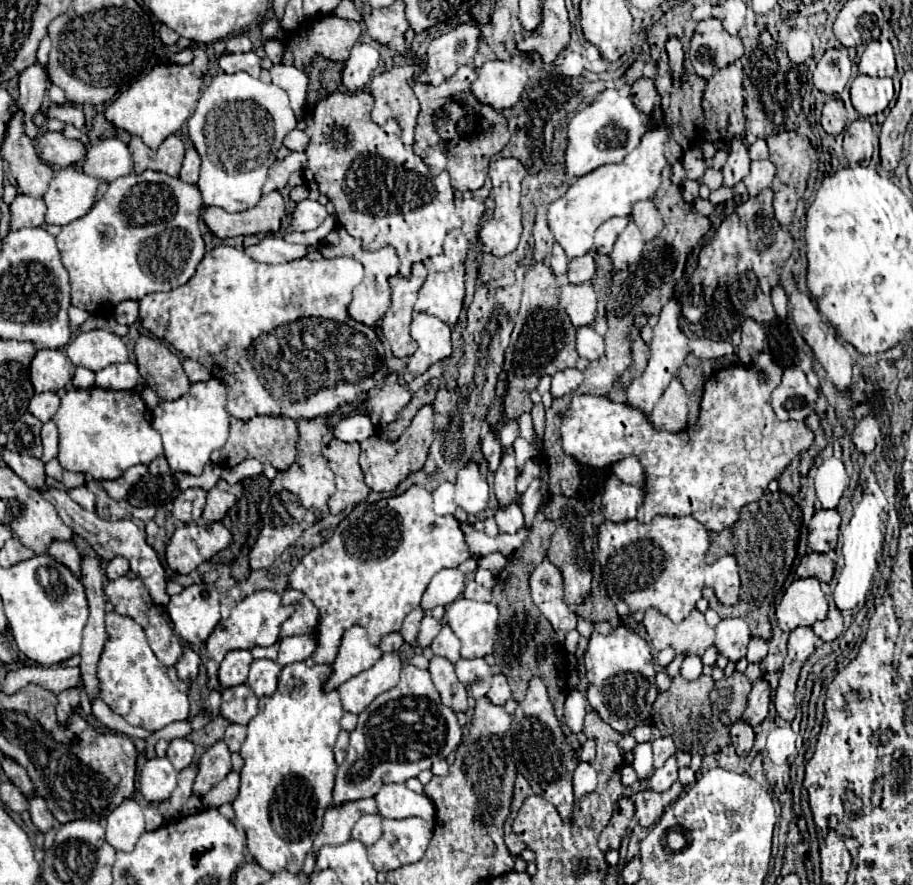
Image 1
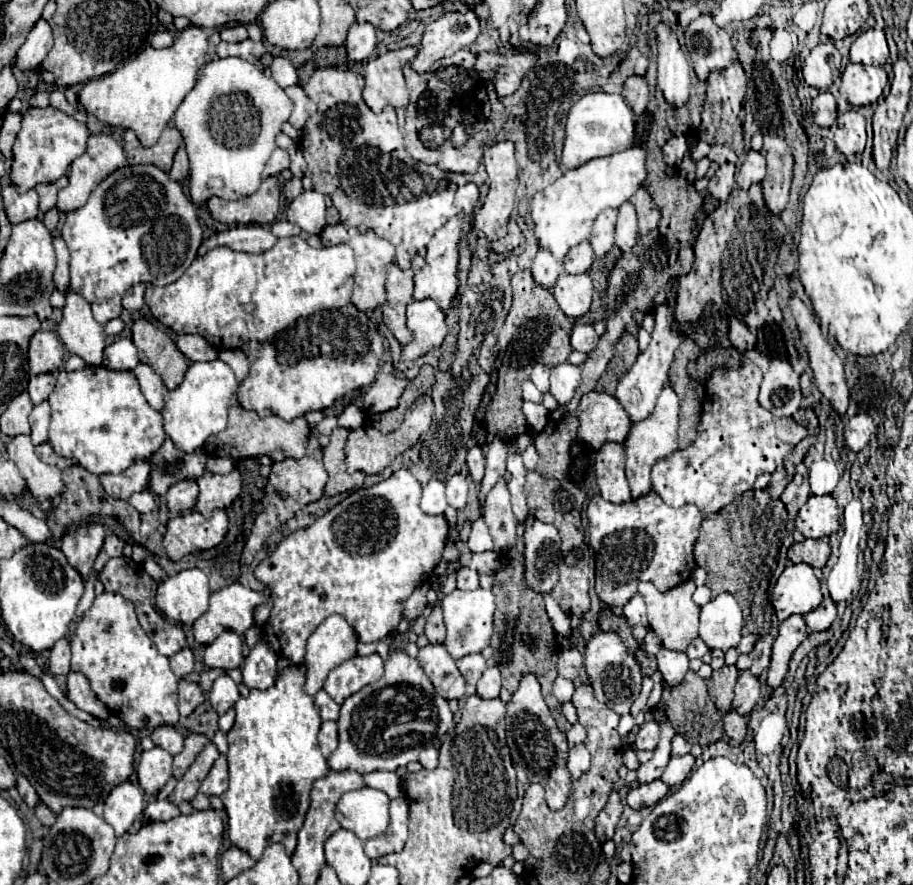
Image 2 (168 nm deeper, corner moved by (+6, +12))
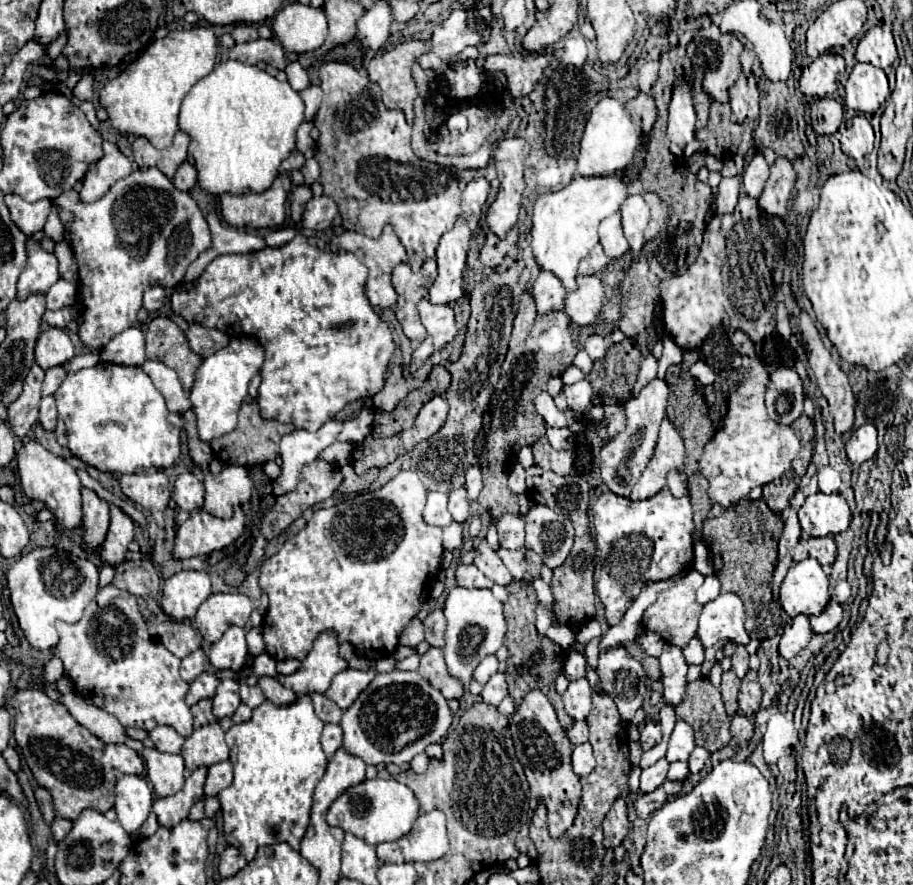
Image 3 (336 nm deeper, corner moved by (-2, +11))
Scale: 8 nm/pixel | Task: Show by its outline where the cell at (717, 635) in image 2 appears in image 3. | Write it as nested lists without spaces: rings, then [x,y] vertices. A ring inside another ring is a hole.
[[[719,594],[713,602],[703,606],[699,616],[697,638],[705,648],[719,644],[721,640],[731,640],[738,645],[750,642],[745,630],[745,608],[737,594]]]

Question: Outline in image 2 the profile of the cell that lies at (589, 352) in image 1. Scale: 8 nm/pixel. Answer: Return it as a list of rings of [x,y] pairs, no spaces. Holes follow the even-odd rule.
[[[575,325],[573,333],[571,333],[571,345],[573,349],[581,351],[581,353],[591,353],[597,347],[599,335],[595,333],[593,325]]]

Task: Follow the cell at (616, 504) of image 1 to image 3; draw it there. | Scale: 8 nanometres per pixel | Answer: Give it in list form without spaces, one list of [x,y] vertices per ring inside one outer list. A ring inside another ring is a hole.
[[[655,378],[637,396],[631,396],[623,404],[625,414],[627,414],[627,428],[619,436],[609,440],[601,450],[601,478],[613,494],[629,498],[633,484],[639,480],[649,458],[653,456],[653,450],[657,444],[659,424],[665,418],[667,394],[669,394],[667,382],[663,378]]]

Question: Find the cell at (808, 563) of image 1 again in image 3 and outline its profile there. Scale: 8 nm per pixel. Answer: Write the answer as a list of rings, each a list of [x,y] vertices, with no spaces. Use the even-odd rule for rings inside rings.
[[[825,536],[825,538],[799,540],[799,544],[791,552],[791,558],[793,558],[793,562],[801,562],[805,558],[815,558],[821,566],[831,566],[837,558],[835,538]]]

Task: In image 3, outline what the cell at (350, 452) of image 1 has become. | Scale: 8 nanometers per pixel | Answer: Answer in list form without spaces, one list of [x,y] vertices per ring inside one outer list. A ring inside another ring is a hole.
[[[351,464],[343,466],[343,468],[341,468],[343,482],[341,482],[341,486],[339,486],[339,492],[341,492],[341,494],[349,494],[363,493],[368,491],[369,484],[371,484],[371,482],[377,478],[378,471],[378,468],[373,468],[373,470],[367,472],[367,474],[357,476],[357,474],[355,474],[355,470],[351,468]]]

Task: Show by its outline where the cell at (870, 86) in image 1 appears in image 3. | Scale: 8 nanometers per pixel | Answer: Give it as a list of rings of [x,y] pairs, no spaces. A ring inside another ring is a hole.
[[[855,64],[845,86],[845,104],[861,114],[879,110],[890,96],[887,74],[873,64]]]

